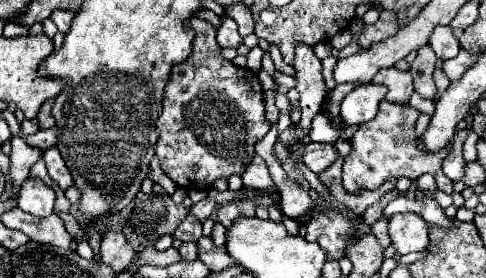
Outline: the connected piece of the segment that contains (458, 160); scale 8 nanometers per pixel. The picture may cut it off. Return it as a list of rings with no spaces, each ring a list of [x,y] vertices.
[[[468,130],[456,132],[452,150],[450,150],[450,154],[446,156],[446,160],[444,160],[444,164],[442,164],[442,170],[444,170],[444,174],[446,174],[450,180],[458,180],[458,178],[462,178],[462,174],[464,174],[466,160],[464,160],[464,156],[462,156],[462,142],[466,140],[466,136],[468,136]]]

